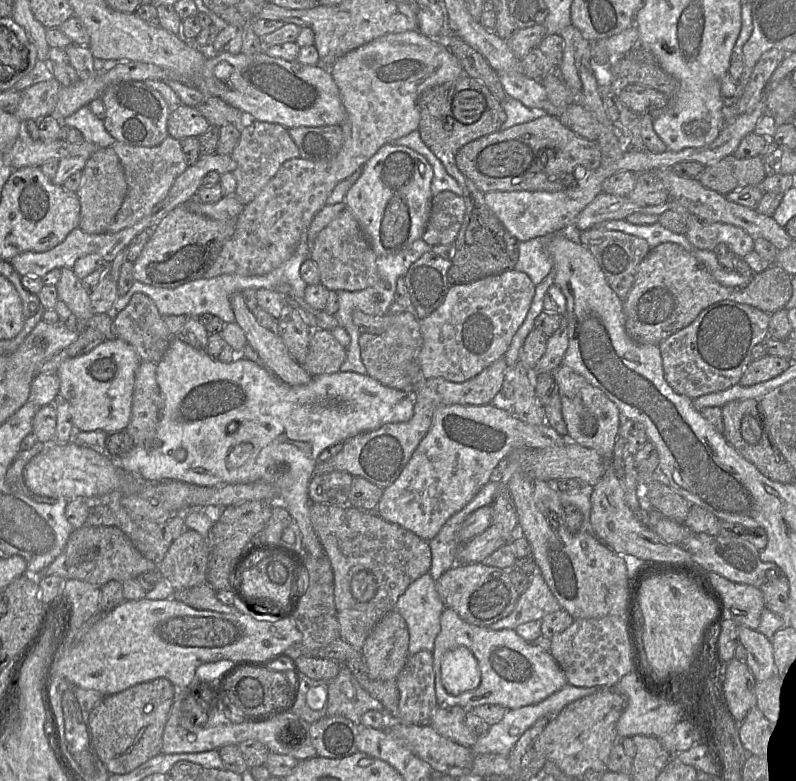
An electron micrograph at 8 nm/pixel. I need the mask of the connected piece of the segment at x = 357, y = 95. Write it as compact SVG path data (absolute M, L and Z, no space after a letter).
M416 30L390 33L372 40L339 57L329 68L339 89L345 119L340 124L343 143L337 155L328 161L311 161L293 158L282 164L275 176L264 186L257 197L245 206L237 217L235 232L224 244L219 256L204 279L224 274L261 276L278 268L288 260L314 216L326 205L334 187L347 179L384 144L393 143L419 127L420 113L417 98L425 89L455 80L464 75L457 57L442 43L442 39L428 37Z

